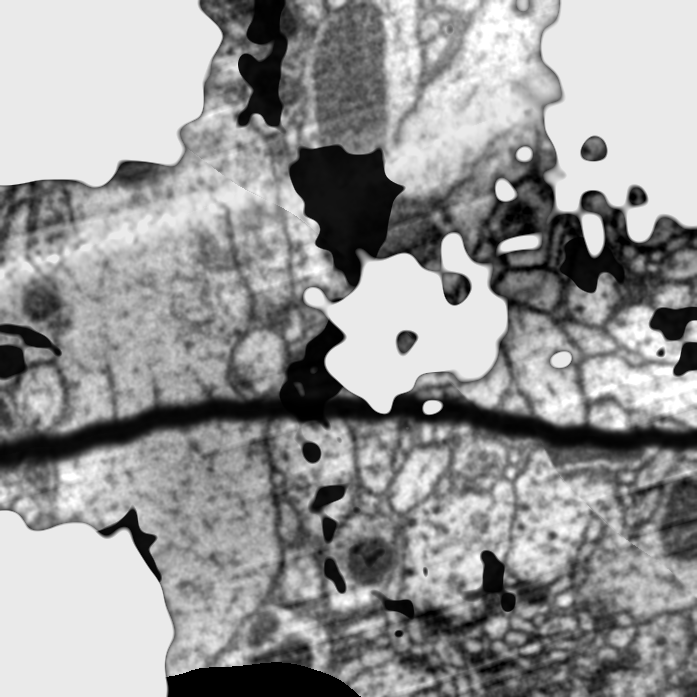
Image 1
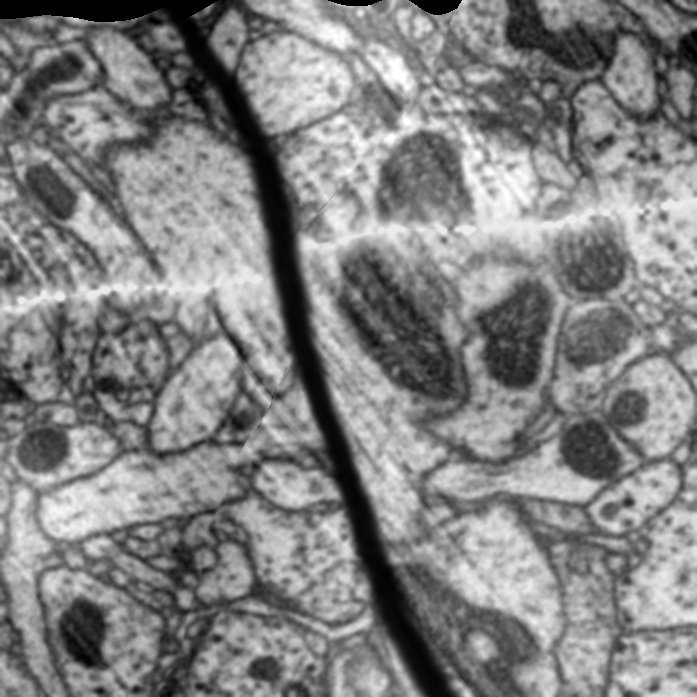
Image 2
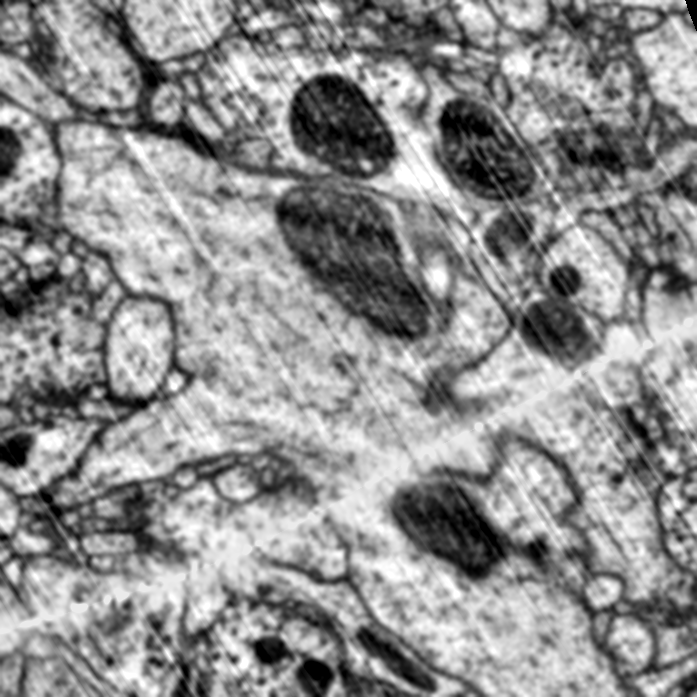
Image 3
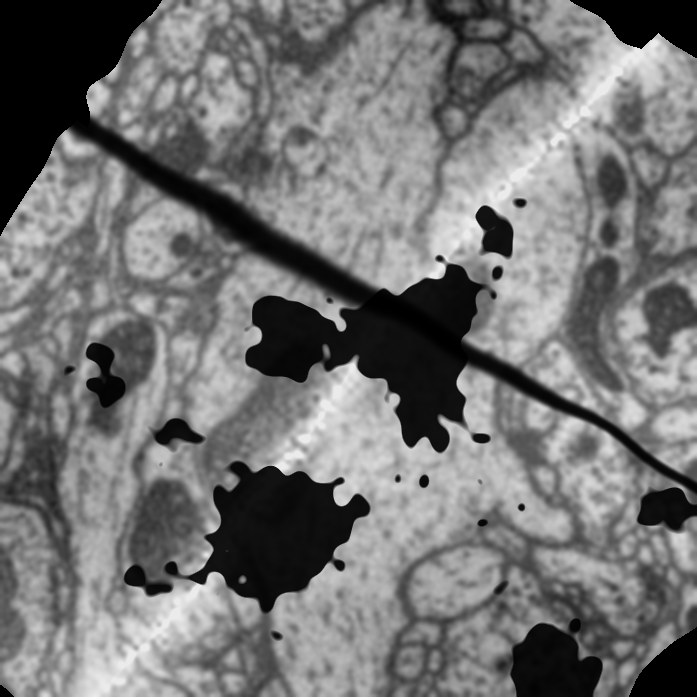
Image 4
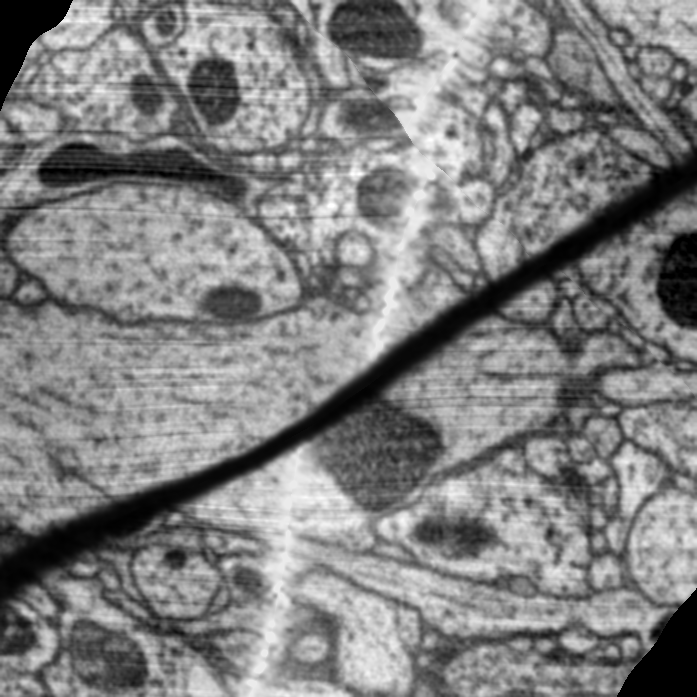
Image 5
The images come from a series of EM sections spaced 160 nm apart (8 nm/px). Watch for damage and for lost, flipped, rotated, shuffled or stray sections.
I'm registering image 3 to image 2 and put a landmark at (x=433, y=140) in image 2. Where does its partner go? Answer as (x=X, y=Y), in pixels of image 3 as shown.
(x=323, y=77)

